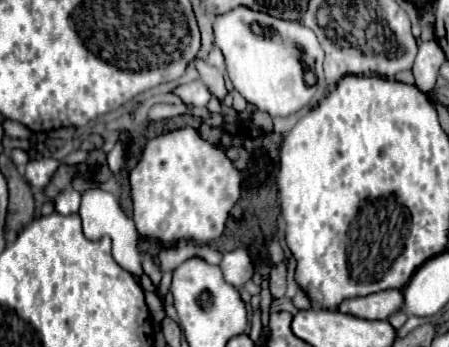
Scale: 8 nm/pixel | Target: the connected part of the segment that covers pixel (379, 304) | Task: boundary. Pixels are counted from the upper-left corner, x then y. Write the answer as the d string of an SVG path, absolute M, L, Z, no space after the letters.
M377 291L375 295L345 299L337 311L349 313L361 319L387 319L391 313L403 309L401 291Z

